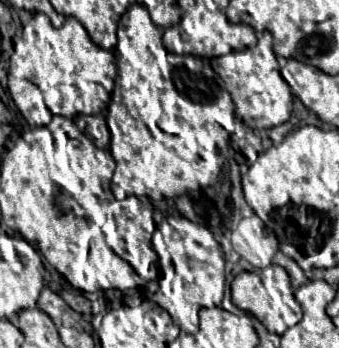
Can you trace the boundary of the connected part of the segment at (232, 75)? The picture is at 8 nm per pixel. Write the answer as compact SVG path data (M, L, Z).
M265 31L253 49L233 51L223 57L211 59L213 71L225 81L227 91L233 97L236 115L251 129L277 127L291 117L293 95L287 81L279 73L279 63L273 53L273 35Z

